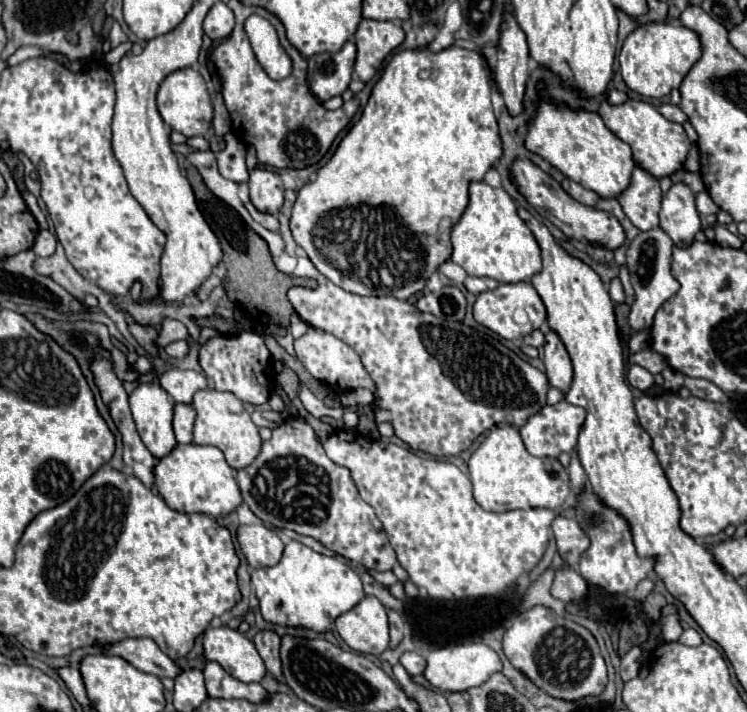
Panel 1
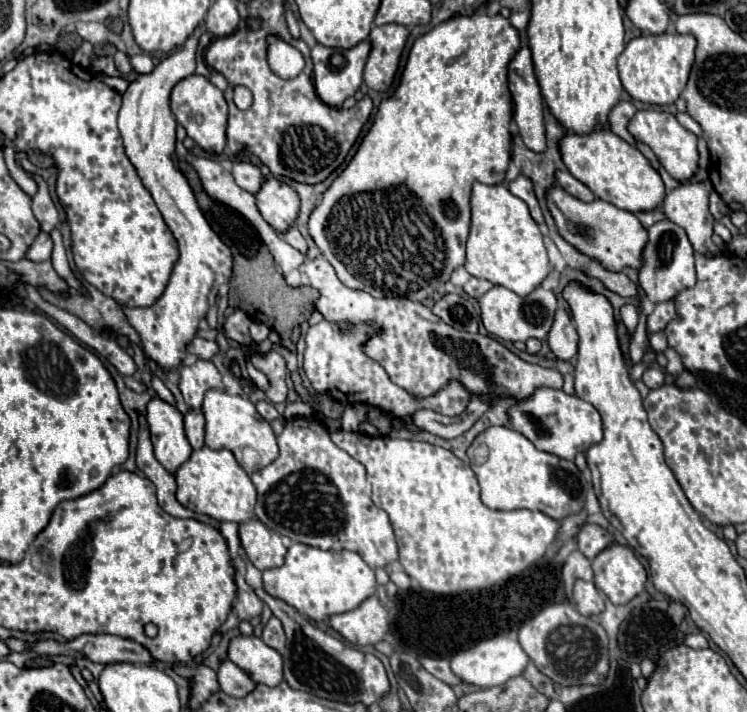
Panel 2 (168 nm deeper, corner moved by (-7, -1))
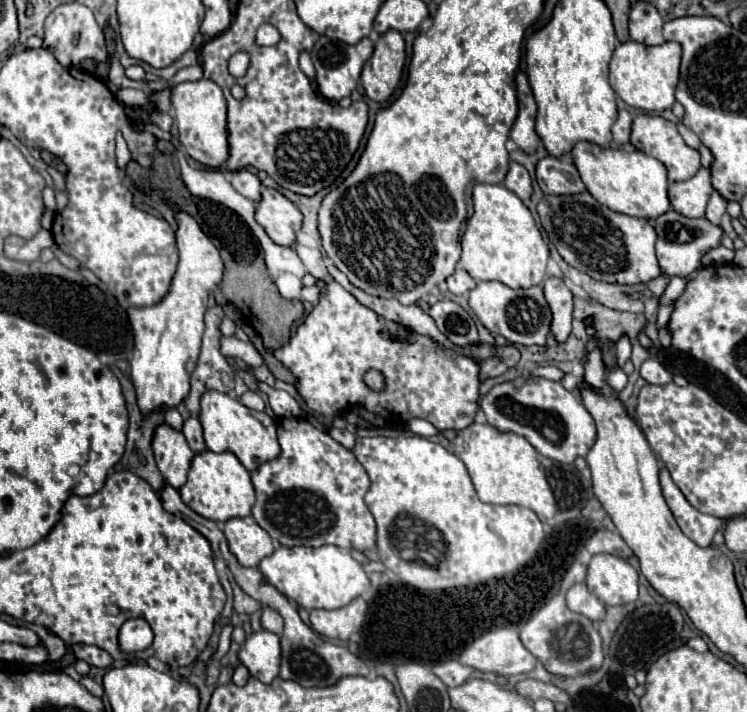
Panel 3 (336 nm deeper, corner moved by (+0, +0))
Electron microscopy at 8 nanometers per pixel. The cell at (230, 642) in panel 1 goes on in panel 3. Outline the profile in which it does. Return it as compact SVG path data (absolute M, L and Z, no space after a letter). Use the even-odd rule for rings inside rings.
M269 631L251 633L237 653L239 661L249 669L251 677L271 683L279 675L281 647L279 637Z

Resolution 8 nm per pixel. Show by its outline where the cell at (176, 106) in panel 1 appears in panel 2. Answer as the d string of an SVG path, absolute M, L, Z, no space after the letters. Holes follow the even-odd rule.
M188 76L180 80L172 90L172 112L178 120L178 124L184 126L188 136L206 152L222 154L226 146L226 118L228 118L228 104L224 100L222 90L218 90L212 82L208 82L204 76Z

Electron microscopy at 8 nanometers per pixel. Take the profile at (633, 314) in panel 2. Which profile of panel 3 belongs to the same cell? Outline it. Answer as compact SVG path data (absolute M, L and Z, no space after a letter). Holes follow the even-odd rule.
M621 335L619 341L617 341L617 361L619 361L619 367L625 365L625 361L631 357L631 341L629 341L629 335Z

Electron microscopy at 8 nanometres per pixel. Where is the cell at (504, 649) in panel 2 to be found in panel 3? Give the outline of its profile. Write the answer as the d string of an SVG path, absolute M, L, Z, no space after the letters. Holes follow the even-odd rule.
M501 627L475 639L459 655L459 663L481 673L523 675L535 667L537 659L521 645L517 631Z

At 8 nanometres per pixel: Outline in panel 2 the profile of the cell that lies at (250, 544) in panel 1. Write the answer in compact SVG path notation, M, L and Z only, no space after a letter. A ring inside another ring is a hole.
M258 520L242 522L238 526L238 534L248 560L258 570L268 570L268 568L276 568L284 564L286 546L282 544L280 534L276 534L262 522Z

